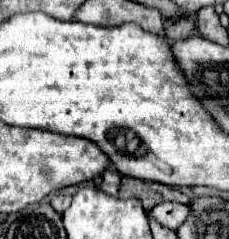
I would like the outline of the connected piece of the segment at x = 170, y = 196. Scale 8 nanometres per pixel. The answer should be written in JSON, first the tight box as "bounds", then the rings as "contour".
{"bounds":[118,177,188,211],"contour":[[[122,177],[118,197],[120,199],[128,199],[128,197],[140,199],[146,211],[152,211],[152,207],[162,203],[162,201],[188,203],[188,197],[182,195],[174,187],[168,187],[168,185],[162,185],[162,183],[152,183],[152,181],[142,181],[142,179],[132,179],[132,177]]]}

